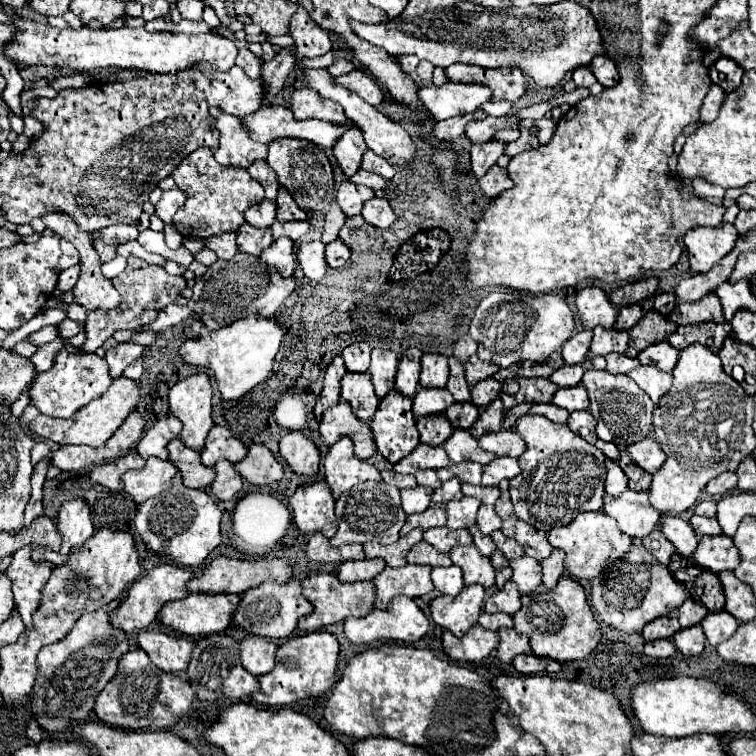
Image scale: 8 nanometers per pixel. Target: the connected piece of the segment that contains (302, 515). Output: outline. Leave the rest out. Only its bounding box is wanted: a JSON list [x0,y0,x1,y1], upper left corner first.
[289,481,337,539]

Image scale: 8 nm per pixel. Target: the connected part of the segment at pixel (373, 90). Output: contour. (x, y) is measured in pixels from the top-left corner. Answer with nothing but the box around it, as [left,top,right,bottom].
[335,69,385,107]

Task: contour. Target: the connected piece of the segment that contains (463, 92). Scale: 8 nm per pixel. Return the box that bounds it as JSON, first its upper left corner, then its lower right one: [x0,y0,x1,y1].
[417,81,491,121]

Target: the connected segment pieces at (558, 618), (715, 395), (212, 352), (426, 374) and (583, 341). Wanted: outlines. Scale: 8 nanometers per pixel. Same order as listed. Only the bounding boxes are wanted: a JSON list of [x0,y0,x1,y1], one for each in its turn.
[[513,577,601,663],[651,345,755,515],[179,317,283,401],[419,353,449,389],[561,331,593,365]]

